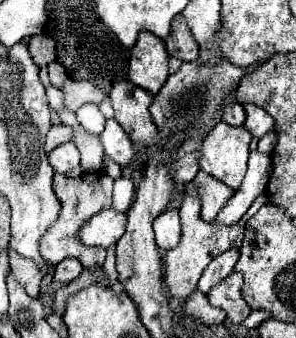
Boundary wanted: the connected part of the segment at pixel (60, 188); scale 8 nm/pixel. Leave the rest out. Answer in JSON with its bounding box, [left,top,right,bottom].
[40,171,112,269]

